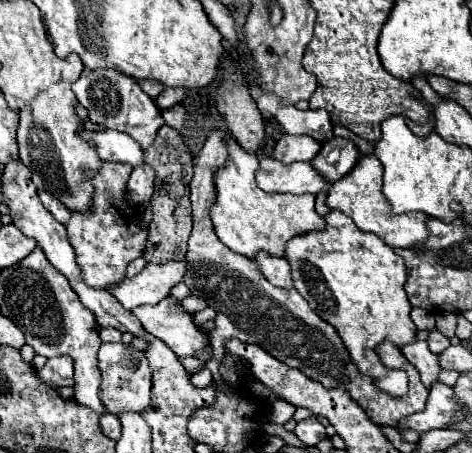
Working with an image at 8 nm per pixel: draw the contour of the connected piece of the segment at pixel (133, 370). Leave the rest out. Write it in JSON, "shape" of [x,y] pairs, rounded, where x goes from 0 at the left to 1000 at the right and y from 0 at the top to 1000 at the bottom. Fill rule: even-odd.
{"shape":[[[218,759],[206,777],[214,817],[210,879],[227,909],[252,918],[261,909],[303,909],[320,892],[320,817],[311,812],[311,790],[303,777],[282,773],[273,759]]]}

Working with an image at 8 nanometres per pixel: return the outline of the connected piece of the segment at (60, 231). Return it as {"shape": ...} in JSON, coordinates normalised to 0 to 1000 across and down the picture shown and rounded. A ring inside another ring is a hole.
{"shape":[[[23,349],[15,362],[11,362],[11,375],[6,375],[6,389],[2,389],[2,419],[6,419],[6,450],[15,450],[19,459],[19,472],[28,481],[28,494],[61,525],[78,530],[78,539],[87,543],[87,552],[95,556],[100,574],[142,614],[150,609],[167,609],[172,614],[172,600],[167,600],[167,587],[159,583],[159,556],[142,530],[142,512],[138,512],[138,499],[125,494],[104,464],[95,464],[95,455],[87,450],[83,433],[78,433],[78,415],[74,406],[66,402],[66,375],[40,353],[40,349]]]}

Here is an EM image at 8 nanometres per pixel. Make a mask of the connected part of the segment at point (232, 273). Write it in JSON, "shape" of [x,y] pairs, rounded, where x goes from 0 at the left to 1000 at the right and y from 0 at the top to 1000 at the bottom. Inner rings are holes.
{"shape":[[[456,283],[443,291],[422,344],[409,353],[413,384],[409,384],[409,397],[400,402],[400,424],[405,424],[400,437],[409,455],[409,512],[396,534],[396,561],[392,561],[396,600],[388,609],[388,623],[400,631],[405,649],[434,658],[434,667],[460,689],[451,706],[456,724],[443,733],[443,751],[451,764],[451,795],[439,804],[439,812],[456,821],[464,812],[460,799],[472,790],[472,759],[489,746],[506,746],[511,755],[523,755],[523,759],[549,759],[587,795],[604,799],[617,812],[638,817],[663,839],[693,848],[693,857],[735,861],[744,883],[752,883],[794,936],[816,936],[837,945],[841,927],[850,927],[854,918],[896,905],[909,861],[896,852],[896,843],[888,839],[888,821],[871,812],[867,795],[850,781],[845,768],[837,768],[828,755],[816,755],[799,768],[799,781],[820,812],[850,812],[867,830],[862,874],[837,883],[837,879],[824,879],[820,870],[807,870],[782,830],[769,830],[756,821],[710,724],[701,724],[701,715],[680,706],[625,636],[617,640],[583,636],[553,605],[540,574],[523,574],[519,565],[489,556],[456,521],[443,464],[456,446],[451,384],[456,375],[481,362],[481,344],[485,344],[472,300],[477,300],[472,283]],[[701,790],[706,790],[706,804],[701,804]]]}

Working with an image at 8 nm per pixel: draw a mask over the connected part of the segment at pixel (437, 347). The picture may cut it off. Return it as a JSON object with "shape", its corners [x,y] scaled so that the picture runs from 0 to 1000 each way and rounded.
{"shape":[[[913,728],[913,742],[909,742],[905,759],[909,759],[909,773],[913,773],[917,781],[934,781],[934,777],[951,764],[951,746],[943,746],[943,742],[939,742],[934,733],[926,733],[926,728]]]}

